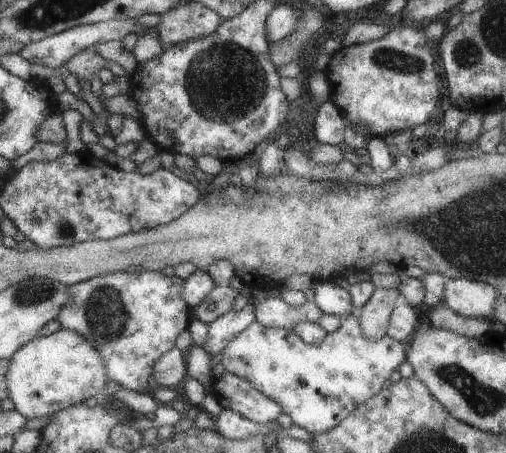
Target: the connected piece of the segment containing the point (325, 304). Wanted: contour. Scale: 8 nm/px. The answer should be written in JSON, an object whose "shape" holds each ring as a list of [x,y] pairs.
{"shape":[[[319,281],[314,287],[313,300],[324,314],[338,315],[343,318],[357,312],[351,303],[349,292],[337,286],[333,281]]]}

